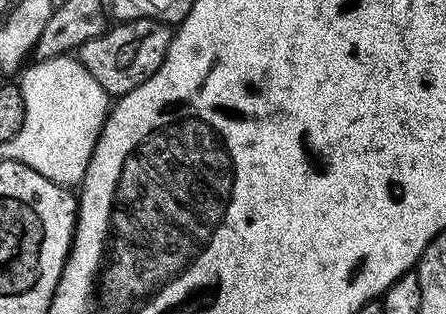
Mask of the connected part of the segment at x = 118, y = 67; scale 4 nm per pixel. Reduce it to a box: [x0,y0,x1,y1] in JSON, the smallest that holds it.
[76,18,174,98]

